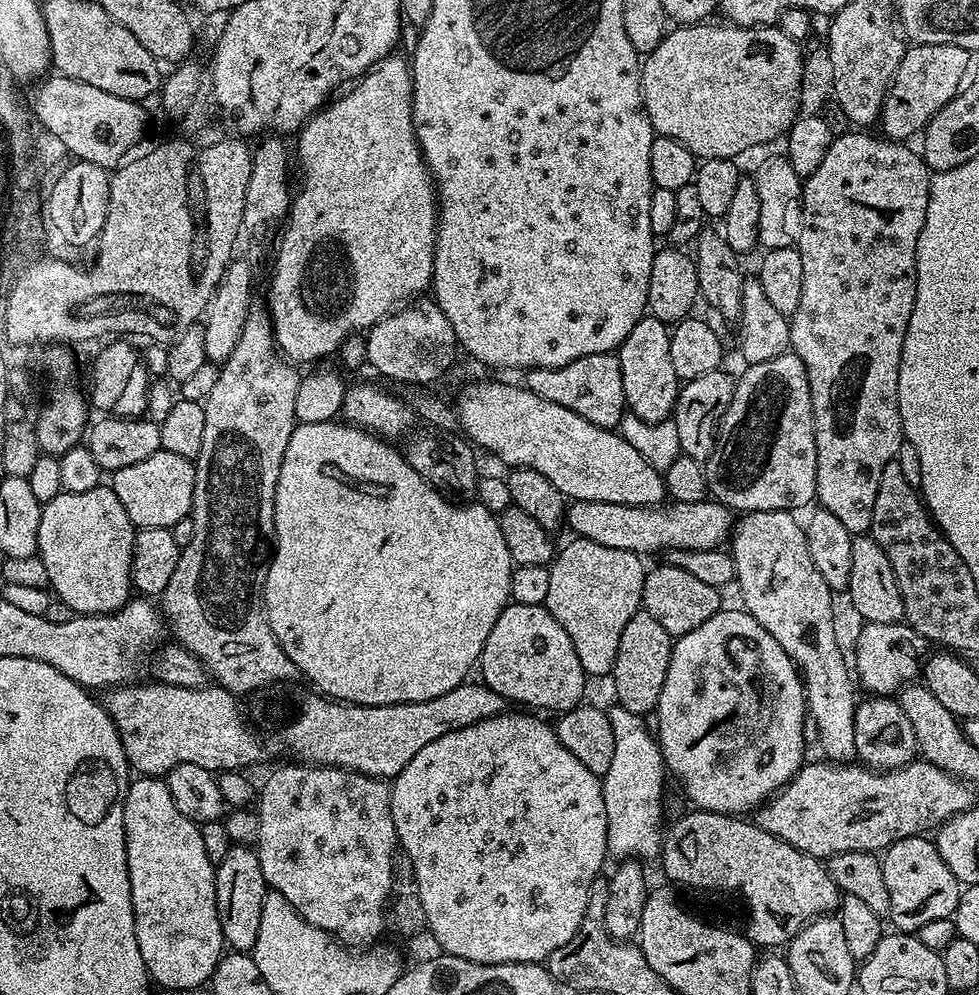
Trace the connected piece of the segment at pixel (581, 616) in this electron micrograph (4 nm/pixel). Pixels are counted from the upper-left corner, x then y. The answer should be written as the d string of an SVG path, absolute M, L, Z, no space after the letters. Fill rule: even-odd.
M572 538L565 548L557 551L548 568L550 591L543 605L554 622L570 634L585 677L612 675L622 630L642 608L646 565L640 560L643 559L630 550L614 550L614 546L598 546L598 542Z

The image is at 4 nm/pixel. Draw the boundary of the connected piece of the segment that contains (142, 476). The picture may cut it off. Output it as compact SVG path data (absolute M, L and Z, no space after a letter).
M163 450L134 462L134 466L122 466L111 473L110 486L118 494L118 502L130 514L130 522L137 530L141 528L170 528L186 518L194 502L194 478L196 465L193 461Z

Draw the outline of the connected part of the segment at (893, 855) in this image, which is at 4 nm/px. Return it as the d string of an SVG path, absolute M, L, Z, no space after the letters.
M924 834L902 838L883 849L880 865L882 866L882 878L886 878L886 890L890 894L888 916L890 921L892 920L893 929L916 934L922 926L926 926L926 922L934 922L934 918L949 918L955 913L960 901L962 885L954 878L954 874L950 874L950 866L942 862L942 854L938 854L935 839Z

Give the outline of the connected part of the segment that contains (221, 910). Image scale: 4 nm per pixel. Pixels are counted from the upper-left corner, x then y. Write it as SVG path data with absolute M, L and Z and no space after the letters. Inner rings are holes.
M233 844L226 858L222 858L222 862L215 865L215 869L216 909L225 945L233 952L251 953L254 942L258 942L258 925L262 923L262 902L270 891L262 874L262 862L255 847Z

